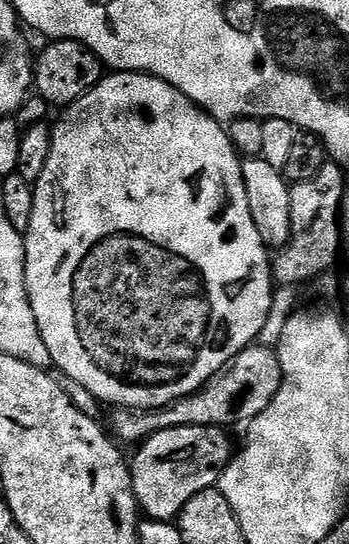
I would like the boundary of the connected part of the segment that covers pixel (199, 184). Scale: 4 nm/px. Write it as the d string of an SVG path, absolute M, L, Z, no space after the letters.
M118 71L109 73L102 78L100 83L90 89L79 101L69 104L60 112L61 120L52 124L53 140L51 141L51 154L47 157L47 166L43 173L37 178L33 188L35 193L35 213L31 213L31 225L29 230L24 232L25 241L25 288L29 294L29 304L35 313L35 321L39 325L39 333L43 337L43 345L47 345L47 353L51 353L53 367L71 381L79 381L87 393L91 393L102 404L114 403L112 406L117 409L128 409L130 411L159 411L162 407L169 407L172 403L178 403L181 399L194 395L201 388L206 387L212 379L216 379L226 367L232 363L233 358L241 351L254 346L273 311L273 265L271 262L271 251L259 237L259 230L255 227L255 220L251 217L250 206L247 203L247 188L244 184L242 156L238 148L229 140L229 135L224 126L212 119L201 107L197 107L179 89L172 87L167 81L157 79L154 75L142 75L140 71Z

